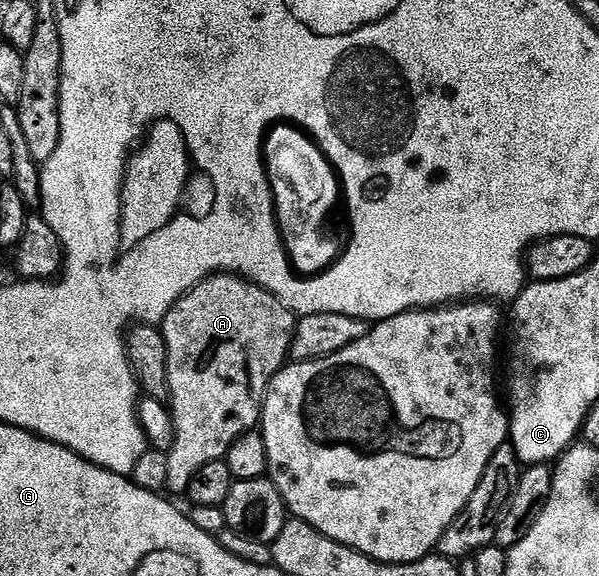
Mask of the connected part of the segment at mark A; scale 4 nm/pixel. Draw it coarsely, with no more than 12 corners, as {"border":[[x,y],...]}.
{"border":[[217,273],[161,322],[167,485],[263,416],[296,314]]}

